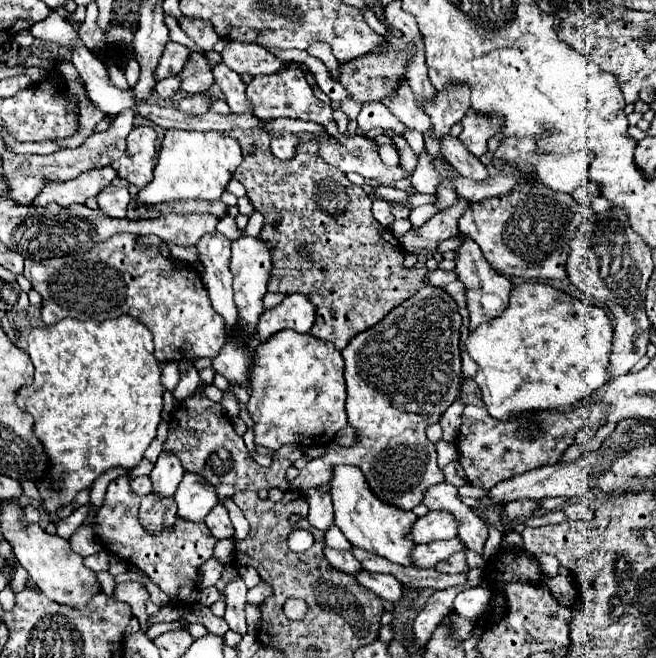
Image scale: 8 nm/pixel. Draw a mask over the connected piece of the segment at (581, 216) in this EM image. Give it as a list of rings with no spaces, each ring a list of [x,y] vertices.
[[[521,183],[509,195],[471,203],[459,219],[459,231],[473,239],[489,265],[501,275],[523,279],[565,279],[569,241],[577,227],[593,215],[591,205],[579,205],[569,193],[549,191],[541,183]]]

